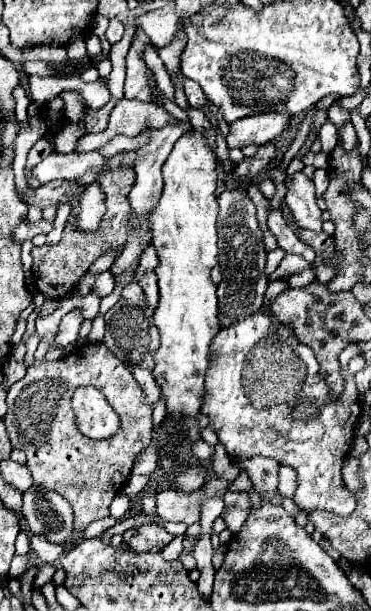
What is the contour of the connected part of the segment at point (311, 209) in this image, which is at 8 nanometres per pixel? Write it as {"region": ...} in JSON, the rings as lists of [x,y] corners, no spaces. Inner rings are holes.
{"region":[[[295,173],[291,179],[291,187],[285,195],[287,207],[293,211],[293,217],[299,227],[321,231],[321,209],[315,205],[315,187],[311,177],[305,173]]]}

